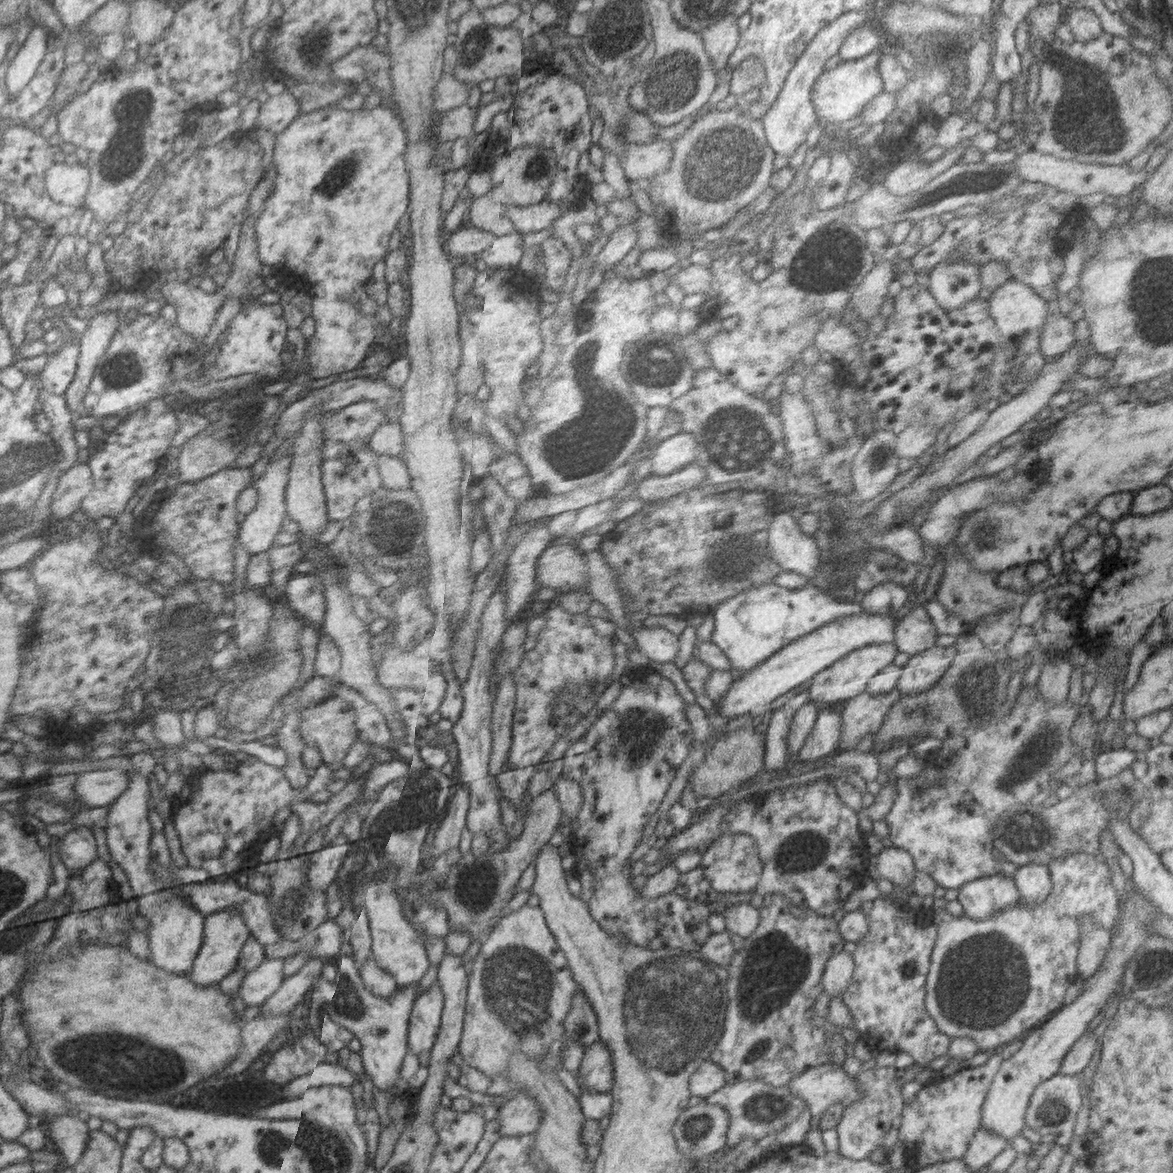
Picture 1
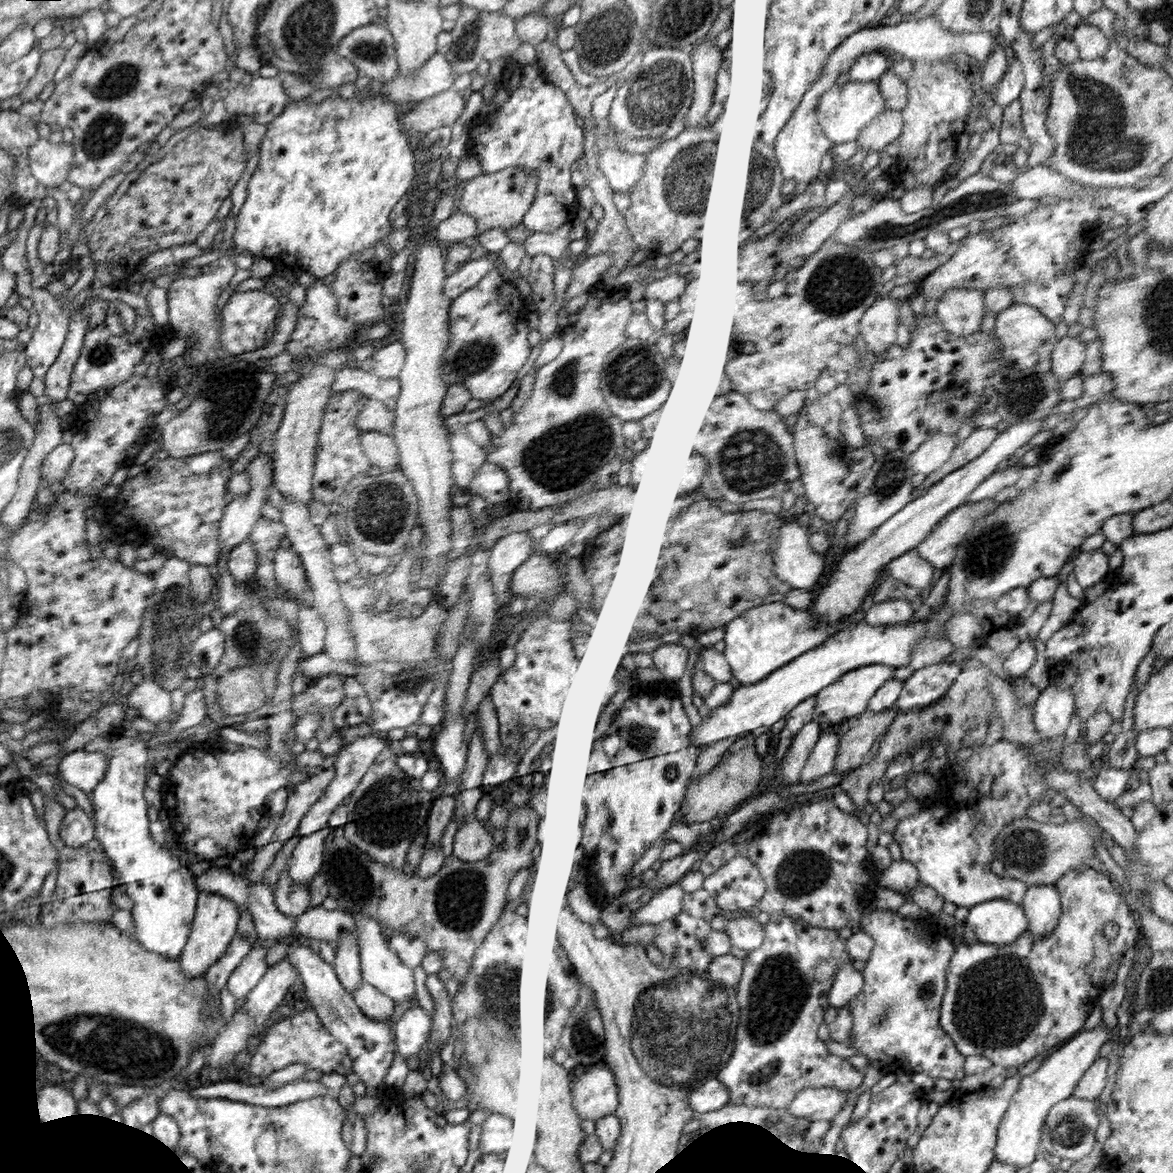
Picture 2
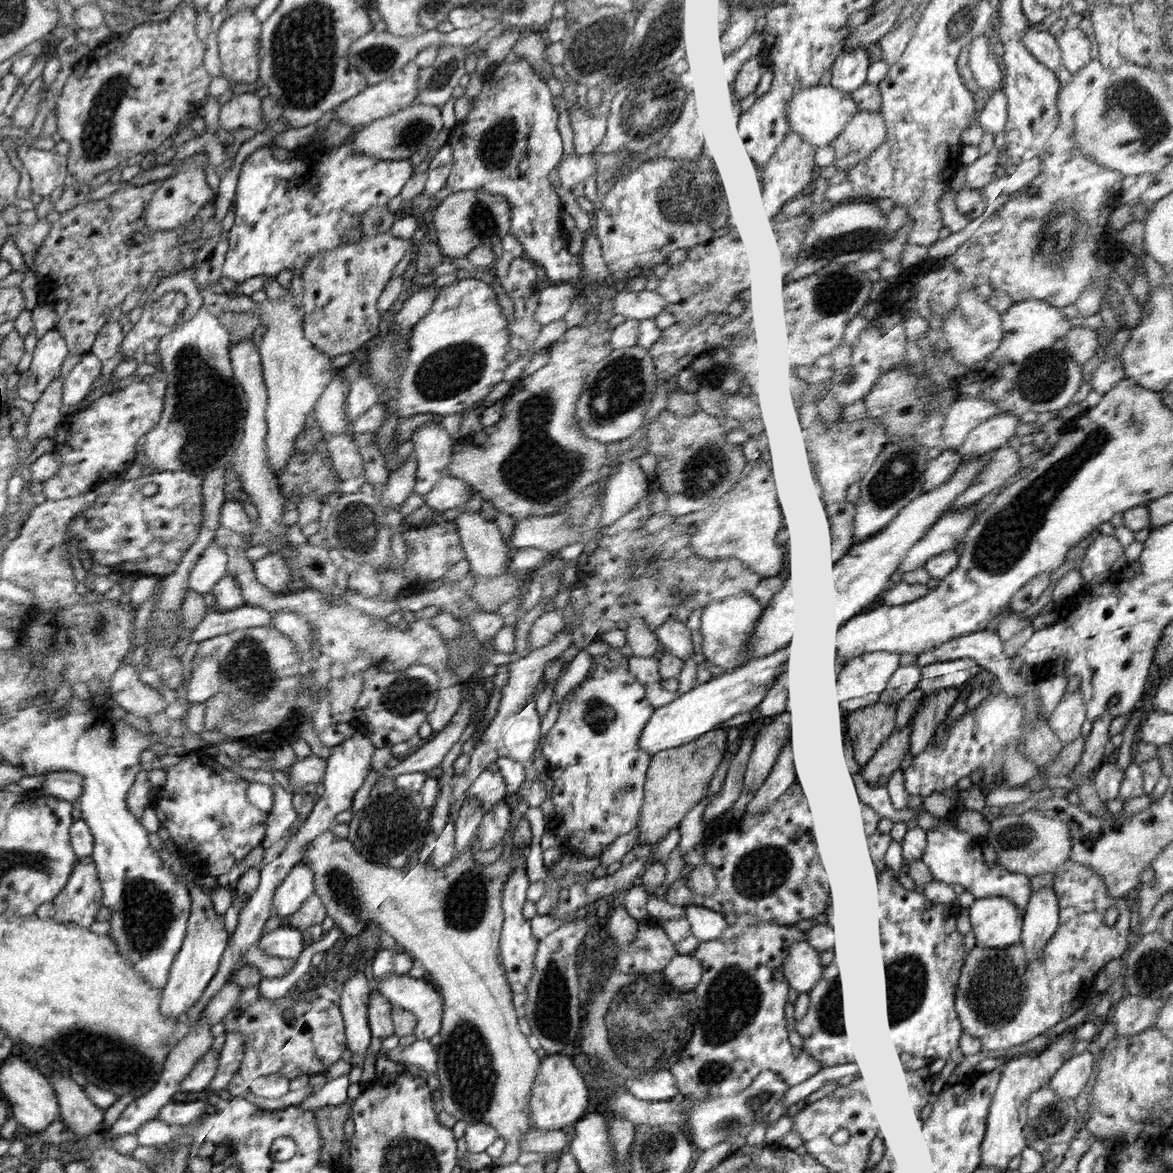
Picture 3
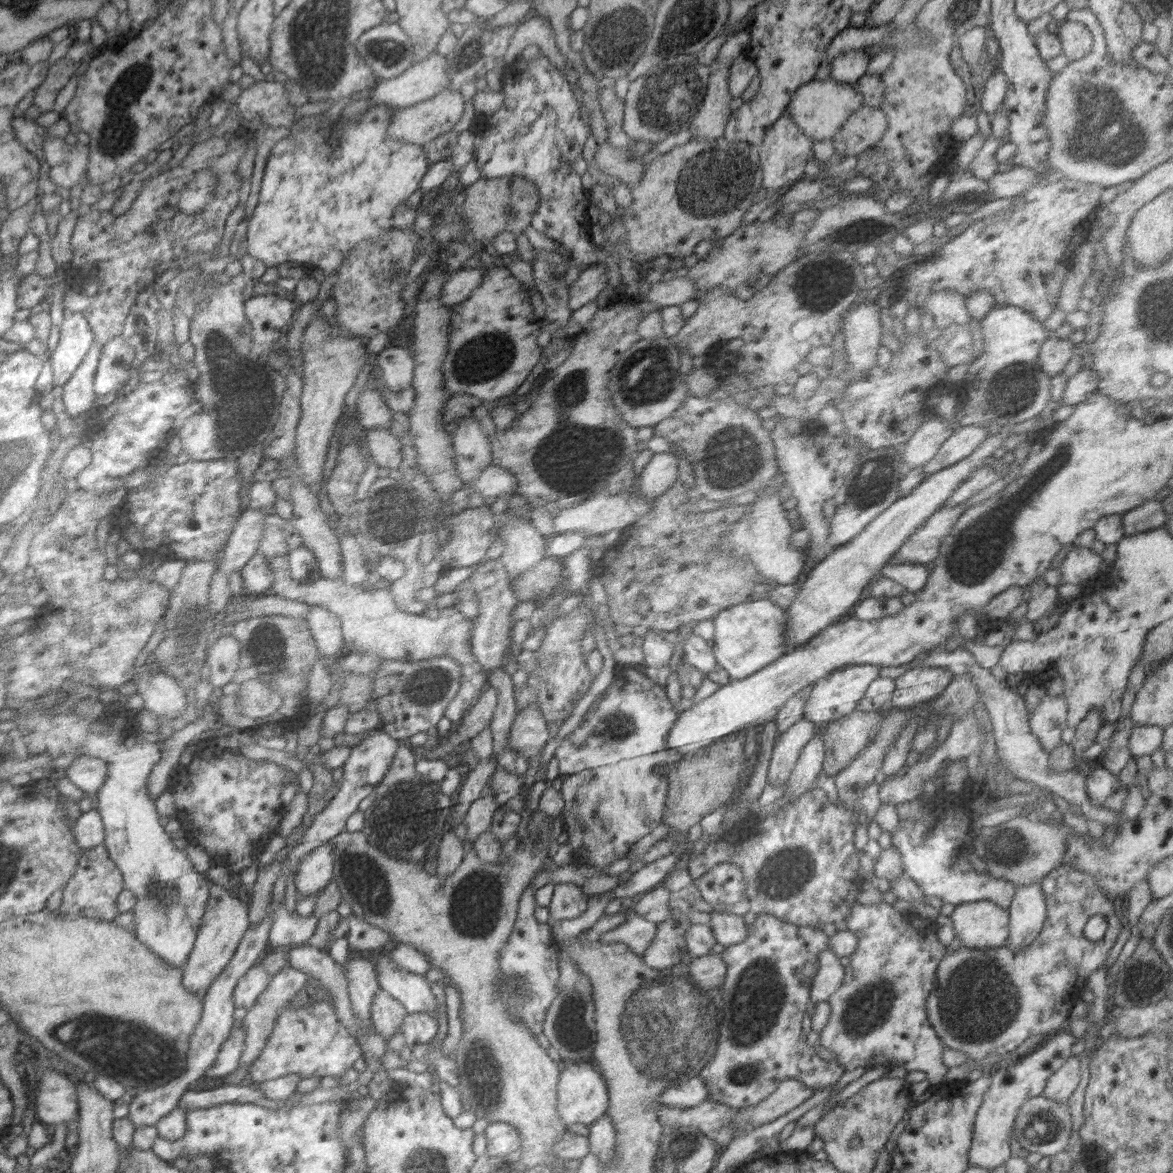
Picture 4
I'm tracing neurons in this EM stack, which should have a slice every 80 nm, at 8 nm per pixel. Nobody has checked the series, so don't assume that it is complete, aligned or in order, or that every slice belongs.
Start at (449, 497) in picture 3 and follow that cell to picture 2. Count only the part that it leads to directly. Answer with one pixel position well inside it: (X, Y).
(492, 483)

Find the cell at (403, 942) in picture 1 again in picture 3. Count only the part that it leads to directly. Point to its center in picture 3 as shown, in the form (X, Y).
(418, 995)

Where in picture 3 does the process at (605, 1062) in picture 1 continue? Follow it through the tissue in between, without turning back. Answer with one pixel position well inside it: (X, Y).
(560, 1096)

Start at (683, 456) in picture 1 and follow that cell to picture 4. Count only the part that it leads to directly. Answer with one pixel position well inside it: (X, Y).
(661, 473)

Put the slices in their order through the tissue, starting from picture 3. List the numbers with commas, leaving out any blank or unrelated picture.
3, 4, 2, 1

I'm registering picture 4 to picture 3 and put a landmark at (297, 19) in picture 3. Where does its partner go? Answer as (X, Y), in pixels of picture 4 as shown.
(315, 8)

